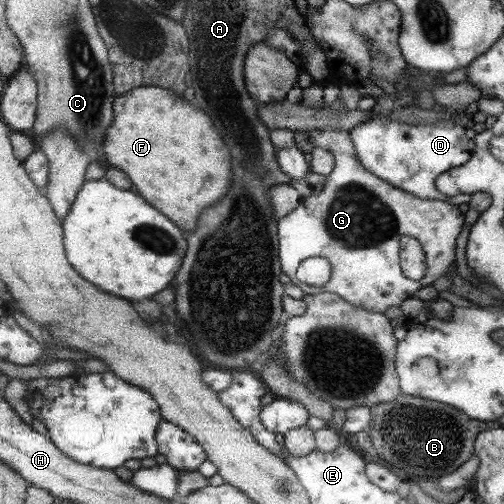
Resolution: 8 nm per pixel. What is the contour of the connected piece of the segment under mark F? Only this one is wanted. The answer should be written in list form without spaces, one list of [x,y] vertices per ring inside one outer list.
[[[140,86],[132,94],[124,94],[116,98],[116,124],[106,131],[104,136],[105,162],[120,169],[132,178],[132,184],[138,188],[152,206],[164,210],[168,218],[176,218],[174,222],[184,226],[185,232],[196,230],[196,218],[208,206],[216,204],[230,188],[232,178],[232,158],[227,143],[223,141],[214,120],[194,102],[190,103],[183,96],[174,94],[172,90],[156,86]]]

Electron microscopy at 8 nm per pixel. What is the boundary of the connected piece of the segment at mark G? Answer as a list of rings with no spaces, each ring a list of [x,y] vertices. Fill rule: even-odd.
[[[322,128],[306,131],[314,147],[328,149],[334,155],[334,168],[327,176],[327,184],[318,196],[303,197],[298,208],[279,220],[280,262],[283,262],[284,274],[287,274],[294,284],[302,284],[302,281],[298,282],[298,266],[308,257],[324,257],[331,262],[331,280],[321,287],[302,288],[305,294],[336,293],[354,306],[385,313],[392,306],[400,307],[403,300],[414,296],[416,290],[436,282],[456,264],[456,238],[462,232],[462,226],[465,226],[464,214],[456,208],[456,204],[440,199],[420,198],[368,172],[368,168],[364,168],[364,164],[360,164],[360,158],[356,156],[355,144],[348,130]],[[402,236],[412,236],[422,244],[428,268],[426,276],[419,281],[406,278],[402,272],[399,259]]]

